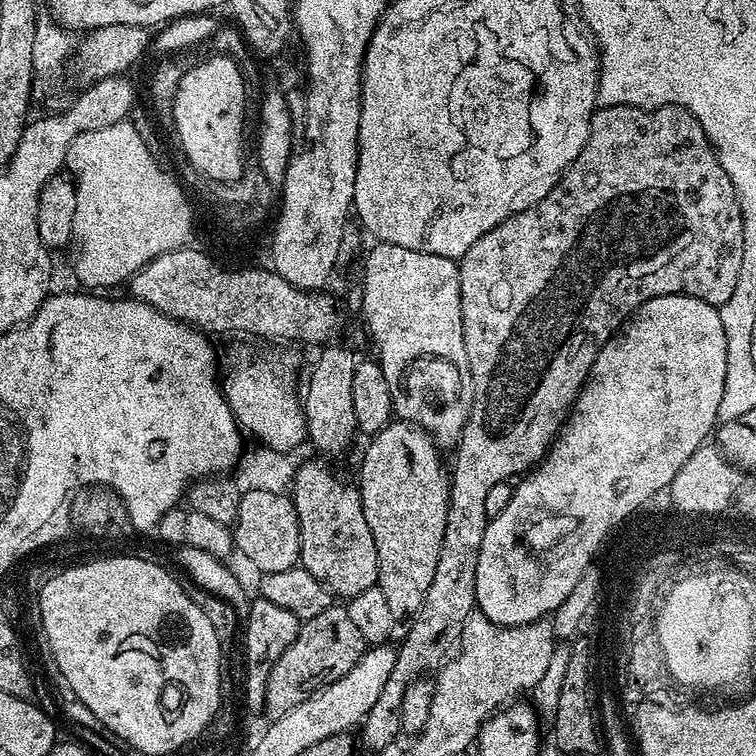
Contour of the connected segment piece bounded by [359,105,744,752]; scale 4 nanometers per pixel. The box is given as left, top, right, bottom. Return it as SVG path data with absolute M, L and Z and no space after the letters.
M666 105L658 109L638 109L634 106L603 106L597 107L592 114L590 130L586 138L586 146L574 158L574 162L564 171L541 195L534 206L506 218L494 230L482 234L470 250L461 256L460 265L460 305L462 306L462 334L466 342L466 362L472 375L472 409L470 418L460 435L460 442L454 449L456 461L450 464L450 487L448 490L448 513L446 514L446 530L442 534L442 550L438 554L438 567L434 569L434 582L430 582L430 590L426 590L426 602L422 602L422 610L412 617L407 625L408 633L404 641L396 648L394 670L390 670L390 678L386 678L386 686L382 686L382 694L378 694L378 702L374 702L374 710L366 717L359 729L360 740L372 752L380 752L395 736L401 735L400 711L402 698L414 681L425 674L432 674L452 655L462 634L462 626L466 618L470 618L476 608L476 575L478 574L478 554L482 550L482 538L486 538L486 526L489 517L486 514L486 493L498 486L503 480L511 481L512 476L519 477L548 455L552 441L560 434L572 405L580 396L598 354L608 346L608 339L616 335L624 327L625 320L636 309L646 302L656 300L660 296L678 294L702 298L717 306L726 302L730 294L734 294L734 286L738 286L738 274L742 270L742 210L736 197L730 178L726 178L726 170L722 170L722 162L718 162L712 143L706 138L702 126L686 108L677 105Z

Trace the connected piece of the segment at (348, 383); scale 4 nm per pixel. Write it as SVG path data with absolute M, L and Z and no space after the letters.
M324 346L319 349L320 357L316 360L316 365L312 368L312 373L308 376L308 389L302 392L302 407L304 410L304 422L306 425L306 436L320 453L325 457L336 456L339 452L344 452L352 444L352 439L358 436L356 426L356 415L354 414L354 394L350 391L354 387L354 370L356 369L357 353L354 354L348 348L332 348Z

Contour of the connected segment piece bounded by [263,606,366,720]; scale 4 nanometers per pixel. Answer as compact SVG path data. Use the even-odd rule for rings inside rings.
M333 606L303 621L298 638L286 646L282 658L278 658L278 662L274 662L268 669L263 711L269 712L272 720L282 718L282 714L290 714L298 702L306 702L306 698L313 696L320 688L350 674L365 651L362 633L358 631L358 626L354 626L347 607Z

